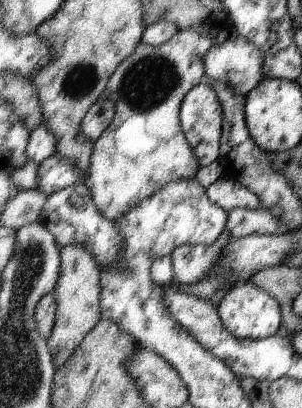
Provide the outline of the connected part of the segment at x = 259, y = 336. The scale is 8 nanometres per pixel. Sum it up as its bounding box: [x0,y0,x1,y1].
[217,281,283,340]

